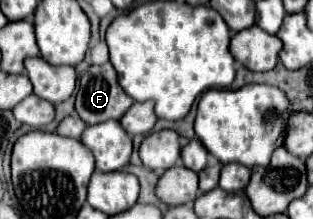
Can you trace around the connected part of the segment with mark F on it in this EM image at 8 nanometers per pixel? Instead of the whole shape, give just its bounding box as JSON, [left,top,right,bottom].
[75,66,133,124]

